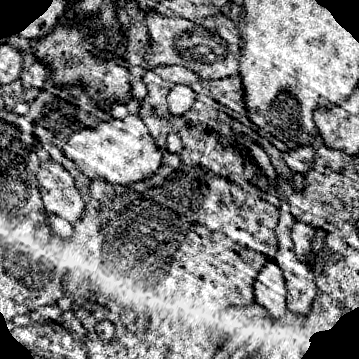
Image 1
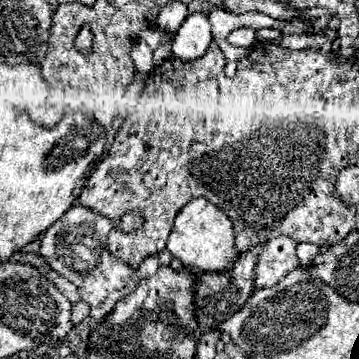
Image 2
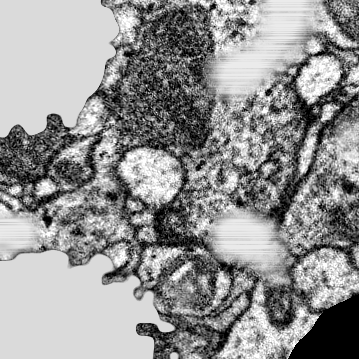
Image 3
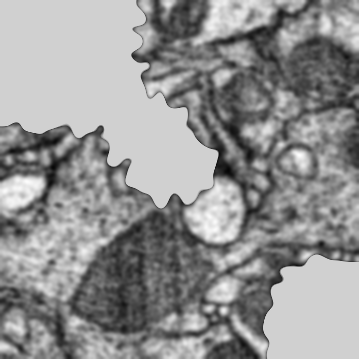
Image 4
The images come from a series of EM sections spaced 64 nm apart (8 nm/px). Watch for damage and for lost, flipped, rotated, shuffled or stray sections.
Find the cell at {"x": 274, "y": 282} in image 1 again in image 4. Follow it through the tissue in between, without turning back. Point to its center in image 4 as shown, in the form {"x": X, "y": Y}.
{"x": 12, "y": 196}

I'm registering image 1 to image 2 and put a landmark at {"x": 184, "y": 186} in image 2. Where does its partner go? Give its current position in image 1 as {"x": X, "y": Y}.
{"x": 176, "y": 167}

